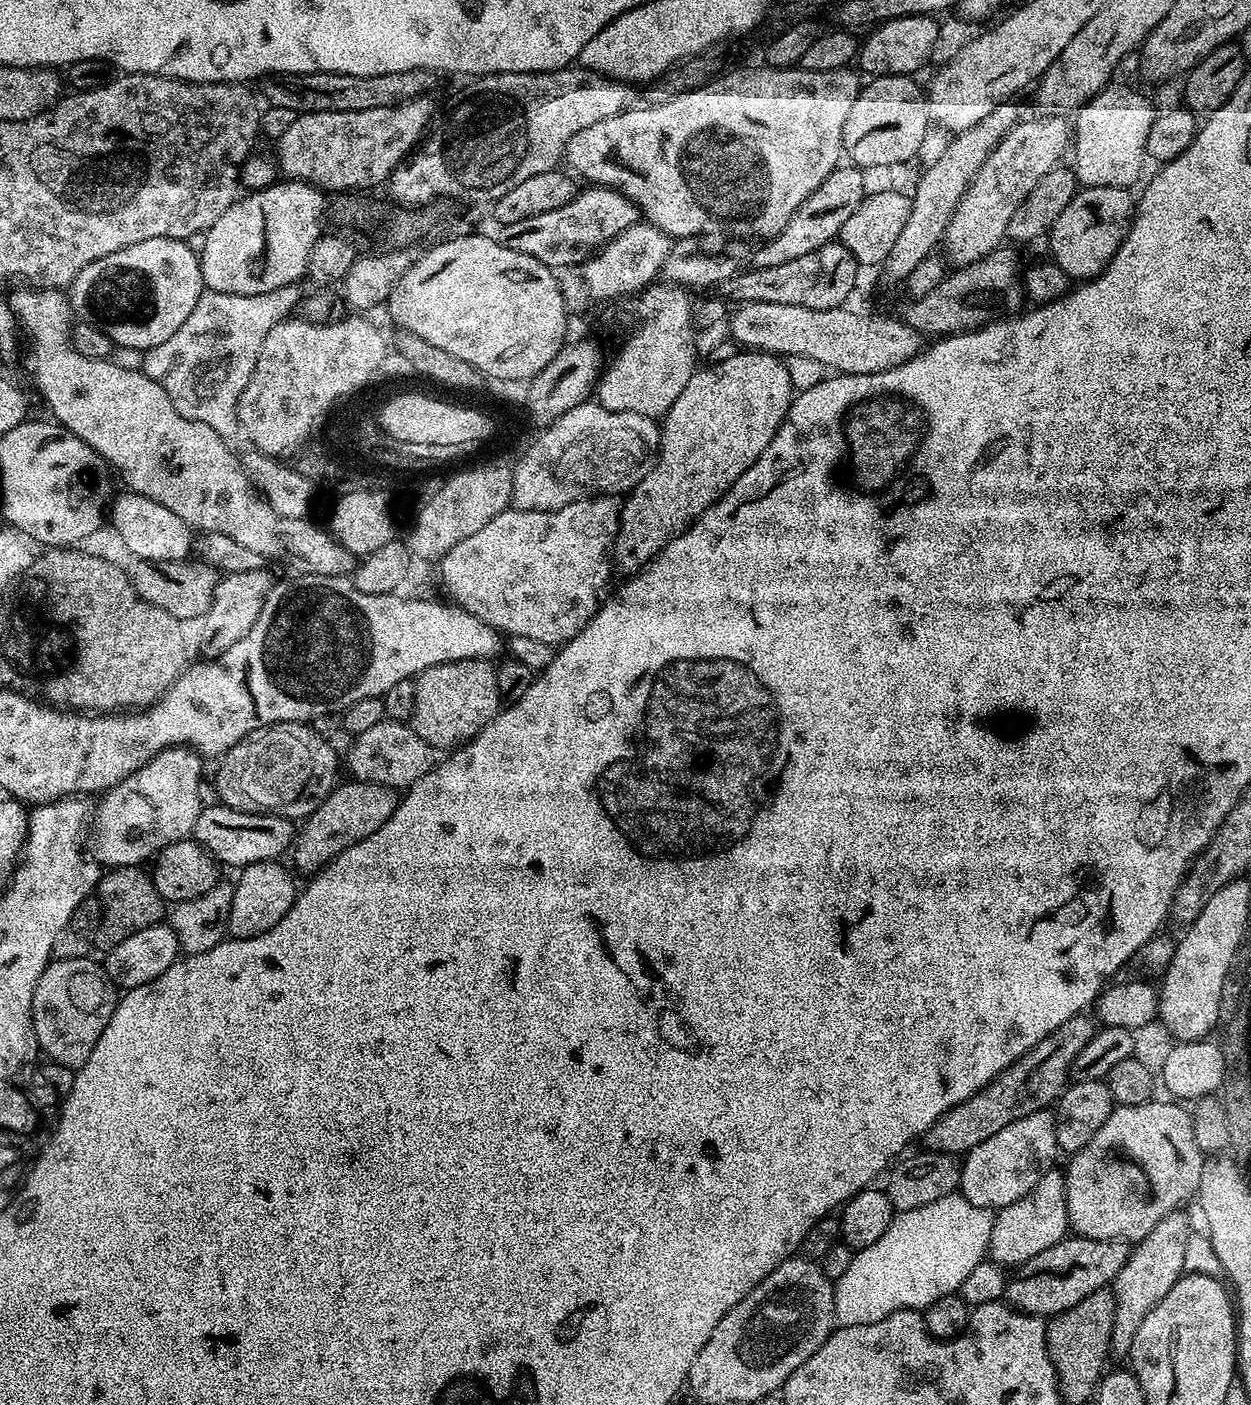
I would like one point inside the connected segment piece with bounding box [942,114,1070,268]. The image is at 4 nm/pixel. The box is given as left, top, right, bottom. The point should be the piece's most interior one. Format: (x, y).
(979, 225)

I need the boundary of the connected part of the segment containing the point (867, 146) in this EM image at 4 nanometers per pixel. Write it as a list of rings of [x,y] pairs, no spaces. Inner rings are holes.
[[[878,76],[861,87],[850,106],[844,127],[844,147],[853,165],[861,170],[888,168],[915,157],[930,127],[930,105],[912,76]]]

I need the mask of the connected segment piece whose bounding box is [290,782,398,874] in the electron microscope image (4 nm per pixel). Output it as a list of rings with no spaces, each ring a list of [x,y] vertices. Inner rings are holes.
[[[341,783],[333,788],[332,793],[318,806],[318,810],[307,816],[301,823],[304,824],[301,828],[299,825],[290,849],[293,864],[291,867],[297,873],[298,871],[308,872],[307,874],[321,872],[335,856],[342,854],[350,846],[362,842],[370,834],[374,834],[374,830],[378,830],[391,818],[398,803],[397,793],[393,789],[383,788],[377,784],[347,783]]]

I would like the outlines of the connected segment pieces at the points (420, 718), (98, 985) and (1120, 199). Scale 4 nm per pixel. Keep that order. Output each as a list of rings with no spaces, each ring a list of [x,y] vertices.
[[[459,660],[421,672],[412,689],[412,731],[437,750],[455,750],[467,744],[501,711],[496,669],[492,660]]]
[[[85,957],[53,959],[38,978],[32,999],[32,1025],[39,1051],[45,1052],[51,1063],[78,1070],[102,1038],[117,999],[118,988],[99,963]]]
[[[1084,188],[1052,224],[1051,259],[1076,282],[1095,280],[1107,268],[1132,229],[1137,201],[1127,188]]]

